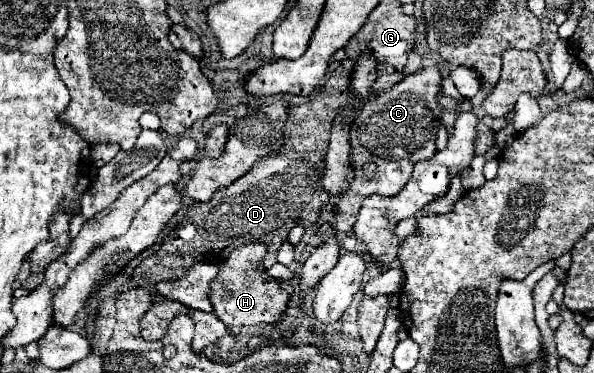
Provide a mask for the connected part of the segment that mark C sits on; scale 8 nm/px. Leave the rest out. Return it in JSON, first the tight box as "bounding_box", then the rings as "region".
{"bounding_box":[335,65,441,231],"region":[[[437,65],[421,69],[413,75],[407,75],[393,89],[379,93],[363,107],[355,123],[351,125],[351,145],[353,145],[353,167],[355,177],[351,187],[337,201],[335,229],[353,231],[361,201],[367,195],[379,193],[393,197],[397,195],[411,177],[413,165],[435,155],[435,135],[439,119],[439,87],[441,87],[441,69]]]}

